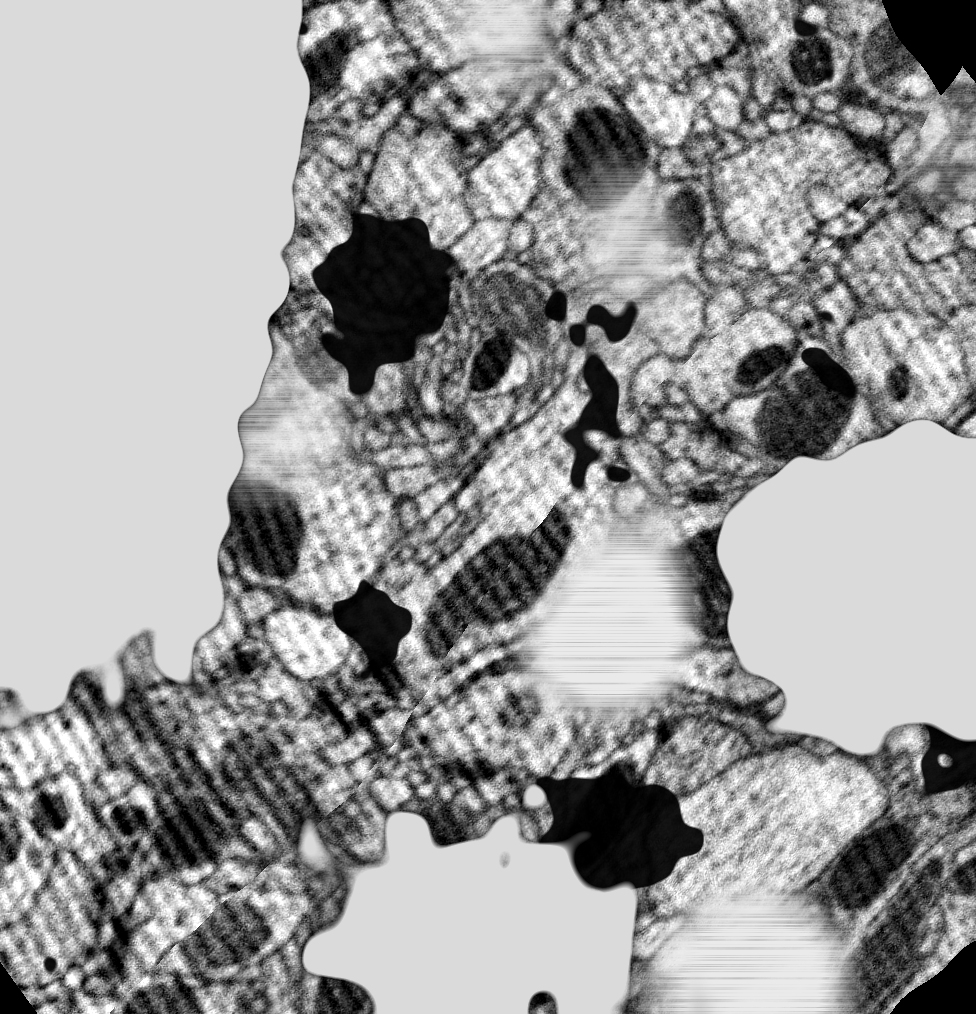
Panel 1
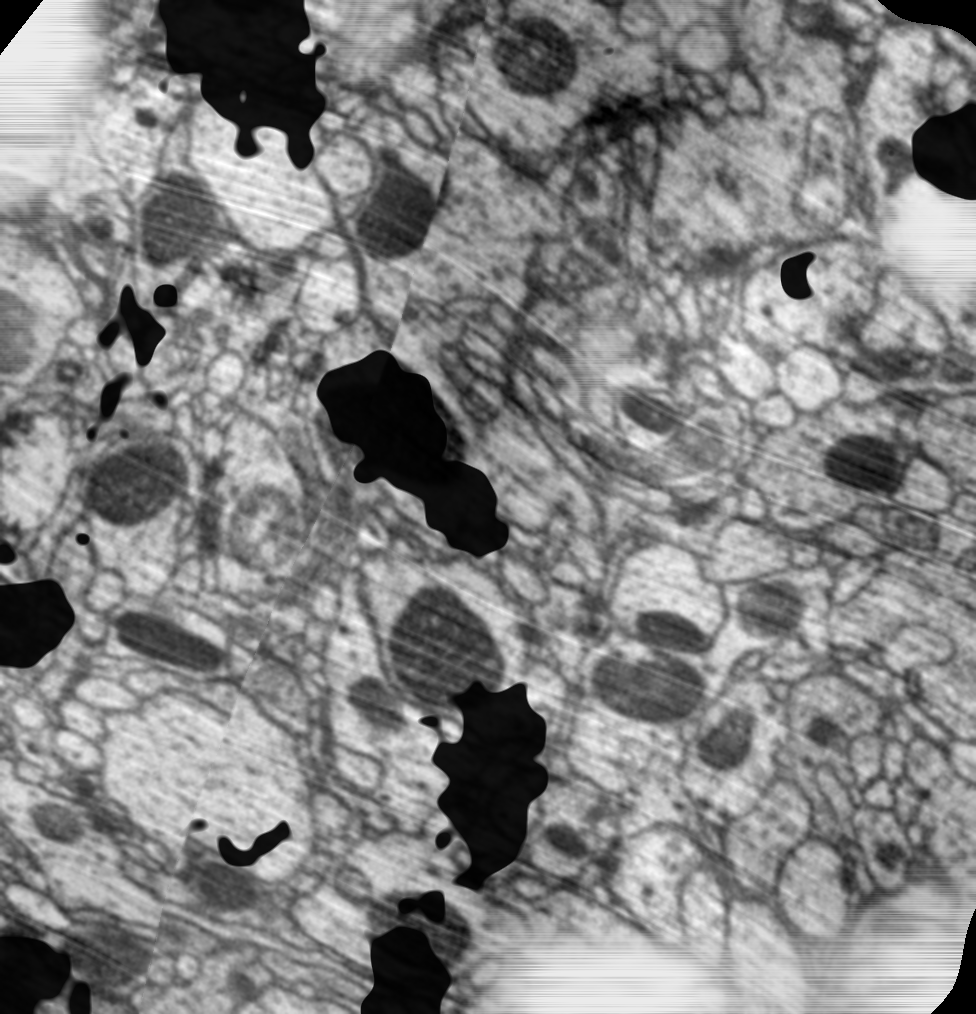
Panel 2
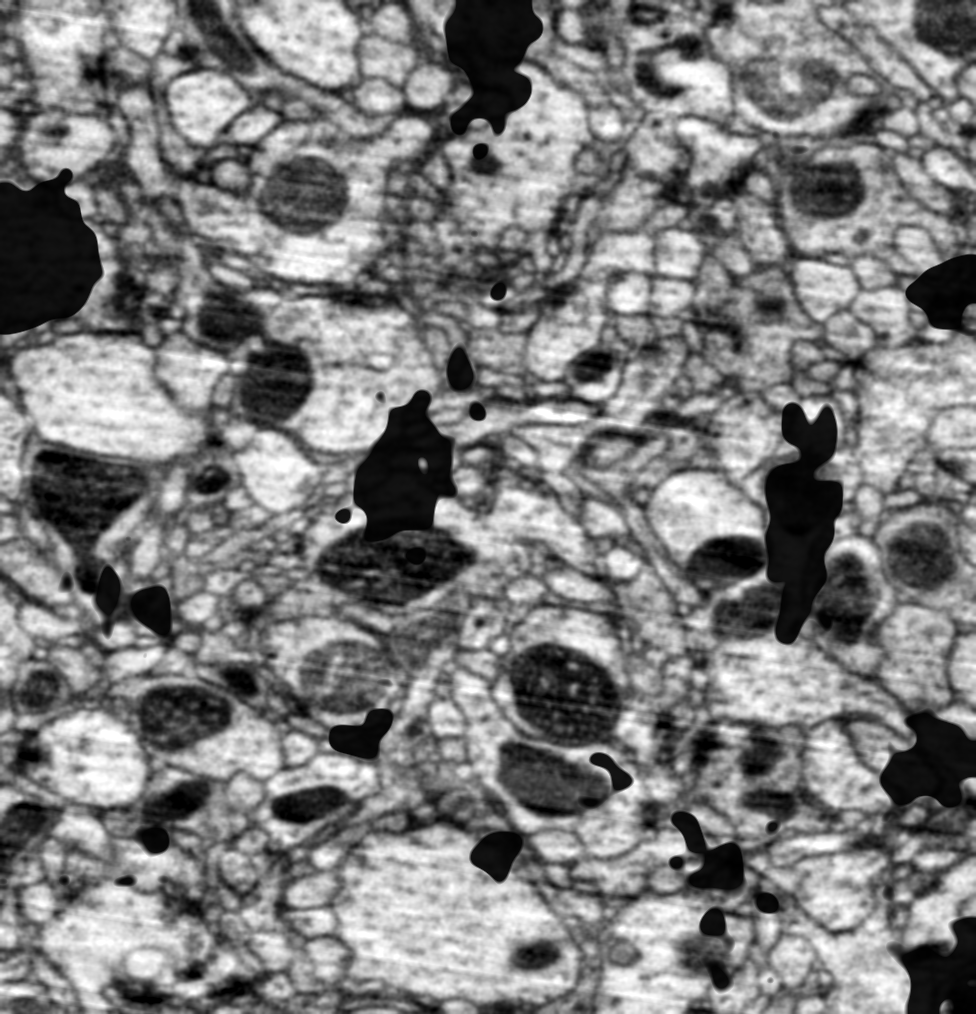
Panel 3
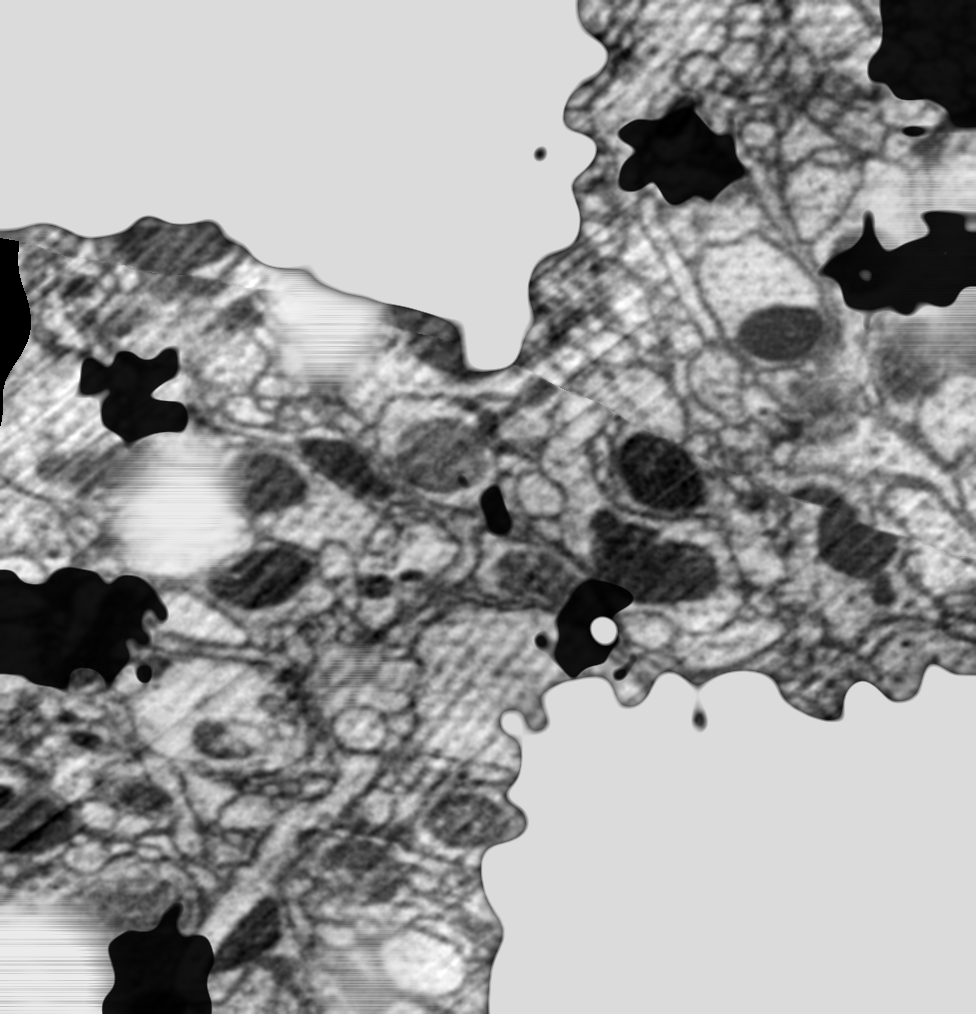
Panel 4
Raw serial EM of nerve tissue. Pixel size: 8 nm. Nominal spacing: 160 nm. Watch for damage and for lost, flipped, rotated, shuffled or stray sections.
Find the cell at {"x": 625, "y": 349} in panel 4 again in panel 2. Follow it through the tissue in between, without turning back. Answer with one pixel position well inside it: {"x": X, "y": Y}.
{"x": 523, "y": 578}

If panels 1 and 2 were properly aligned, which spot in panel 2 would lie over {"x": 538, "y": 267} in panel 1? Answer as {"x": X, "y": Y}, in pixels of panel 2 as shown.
{"x": 745, "y": 440}

